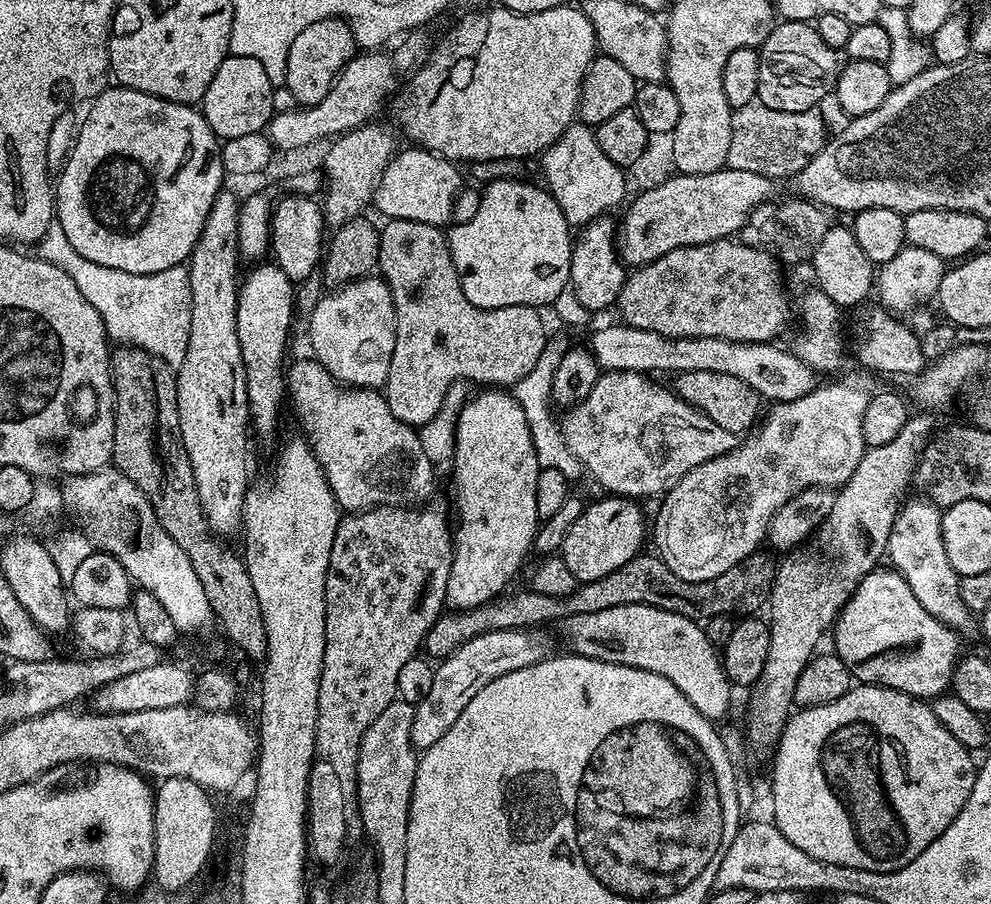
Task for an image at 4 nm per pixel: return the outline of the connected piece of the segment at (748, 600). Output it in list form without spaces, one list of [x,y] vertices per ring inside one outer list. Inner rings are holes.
[[[641,554],[630,562],[626,562],[626,566],[618,566],[618,570],[614,570],[614,574],[606,574],[606,578],[581,583],[574,594],[570,594],[566,598],[550,598],[550,594],[538,594],[531,590],[525,590],[525,592],[509,591],[507,594],[501,594],[496,599],[477,608],[462,610],[461,612],[445,611],[437,618],[434,626],[426,634],[422,645],[423,651],[425,653],[428,651],[433,656],[433,661],[439,662],[444,657],[454,654],[454,650],[458,650],[458,646],[470,642],[470,638],[478,638],[487,632],[514,630],[515,628],[536,630],[542,626],[539,624],[548,624],[551,620],[559,622],[574,614],[594,614],[594,610],[610,610],[610,606],[626,606],[627,604],[645,604],[662,610],[670,610],[674,614],[682,614],[697,622],[711,622],[717,618],[728,618],[731,612],[734,614],[733,617],[748,618],[759,613],[756,612],[759,608],[761,611],[765,607],[768,594],[772,591],[774,560],[768,556],[763,556],[763,554],[747,556],[742,562],[738,562],[738,566],[730,566],[730,570],[726,570],[726,574],[718,574],[718,578],[706,578],[706,582],[686,582],[686,578],[678,578],[678,574],[674,574],[674,570],[670,570],[670,566],[661,562],[659,555],[651,555]]]

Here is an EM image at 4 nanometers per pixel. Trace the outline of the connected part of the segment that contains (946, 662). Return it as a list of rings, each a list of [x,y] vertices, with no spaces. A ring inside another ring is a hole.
[[[877,566],[852,591],[852,597],[845,602],[834,625],[836,632],[835,655],[846,662],[853,677],[862,684],[881,684],[917,697],[925,702],[945,695],[952,683],[952,671],[961,655],[961,637],[957,631],[948,628],[934,615],[928,614],[925,607],[914,598],[906,580],[898,571],[888,566]]]

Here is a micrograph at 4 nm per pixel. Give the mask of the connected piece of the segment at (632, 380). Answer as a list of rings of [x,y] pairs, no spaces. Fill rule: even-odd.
[[[605,371],[597,378],[594,390],[590,390],[590,394],[586,394],[586,398],[582,398],[577,404],[571,405],[569,412],[572,413],[565,420],[561,419],[559,421],[560,429],[565,436],[566,445],[573,451],[574,457],[578,458],[583,471],[588,476],[589,474],[592,475],[605,488],[603,490],[605,493],[629,498],[641,498],[640,496],[663,498],[671,488],[678,486],[678,482],[682,482],[682,478],[686,478],[686,474],[690,474],[690,470],[702,466],[707,460],[713,460],[722,454],[732,451],[738,443],[737,433],[730,430],[722,430],[722,426],[718,426],[718,422],[710,422],[710,418],[706,418],[706,414],[702,414],[697,408],[686,403],[681,396],[676,395],[671,387],[663,388],[662,385],[655,384],[652,380],[655,379],[649,378],[642,372]]]

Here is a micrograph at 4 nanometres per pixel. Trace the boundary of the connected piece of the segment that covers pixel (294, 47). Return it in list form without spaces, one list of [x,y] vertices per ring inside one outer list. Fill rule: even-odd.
[[[331,16],[322,22],[310,22],[310,26],[306,26],[306,30],[302,30],[294,42],[290,42],[283,87],[288,88],[297,105],[320,104],[357,52],[358,45],[347,20]]]

